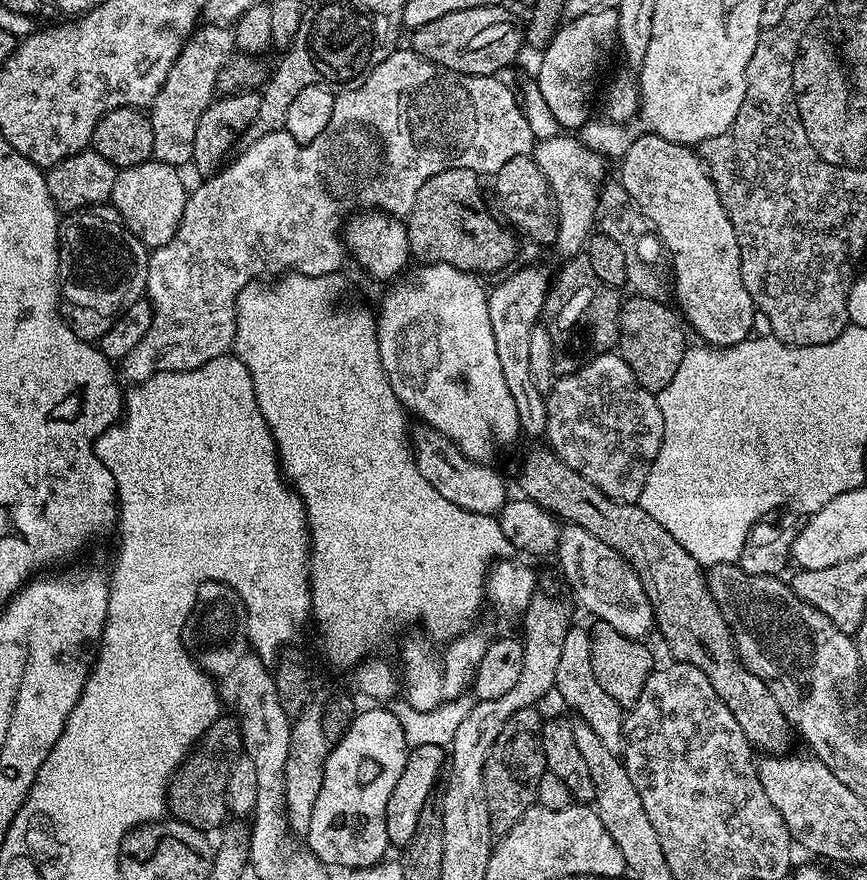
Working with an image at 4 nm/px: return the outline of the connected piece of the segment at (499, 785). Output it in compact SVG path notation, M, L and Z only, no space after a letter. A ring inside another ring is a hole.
M535 707L518 710L518 714L514 714L506 726L502 726L502 734L498 734L484 763L484 793L488 799L493 833L508 832L516 825L518 818L522 818L522 814L533 807L539 778L546 771L540 737L542 716L536 711Z

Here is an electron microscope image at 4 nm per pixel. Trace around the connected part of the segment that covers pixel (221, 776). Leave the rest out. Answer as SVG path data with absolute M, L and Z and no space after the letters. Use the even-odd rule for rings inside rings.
M221 715L219 720L215 720L205 730L204 736L188 753L184 763L172 777L168 785L168 812L175 819L195 828L201 828L206 833L211 833L212 828L219 829L225 823L224 816L229 815L226 802L226 778L230 778L232 763L241 752L240 725L231 715Z

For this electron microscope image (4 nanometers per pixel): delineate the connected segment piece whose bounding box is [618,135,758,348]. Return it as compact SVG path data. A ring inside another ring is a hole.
M646 135L637 138L618 166L620 166L619 184L626 190L626 194L630 194L630 198L643 212L648 223L656 229L656 234L670 257L674 296L680 299L679 311L687 327L691 331L693 328L704 339L701 341L713 348L729 348L748 339L753 335L752 319L757 319L758 309L752 303L750 294L742 282L740 247L734 234L734 226L718 198L718 190L708 176L704 161L689 145L666 142L666 138L661 136Z

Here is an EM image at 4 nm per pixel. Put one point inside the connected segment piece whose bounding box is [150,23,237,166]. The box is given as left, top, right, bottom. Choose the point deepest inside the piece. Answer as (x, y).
(190, 88)

